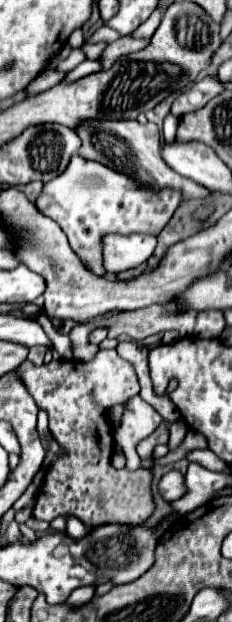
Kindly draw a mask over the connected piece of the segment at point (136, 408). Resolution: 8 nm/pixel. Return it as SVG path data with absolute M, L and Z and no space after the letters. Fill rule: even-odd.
M138 395L128 401L122 417L122 427L116 431L114 437L122 453L126 455L126 469L130 471L140 469L140 457L136 453L136 445L138 441L146 439L160 423L162 417L158 415L158 411L154 411L152 405L142 401Z

